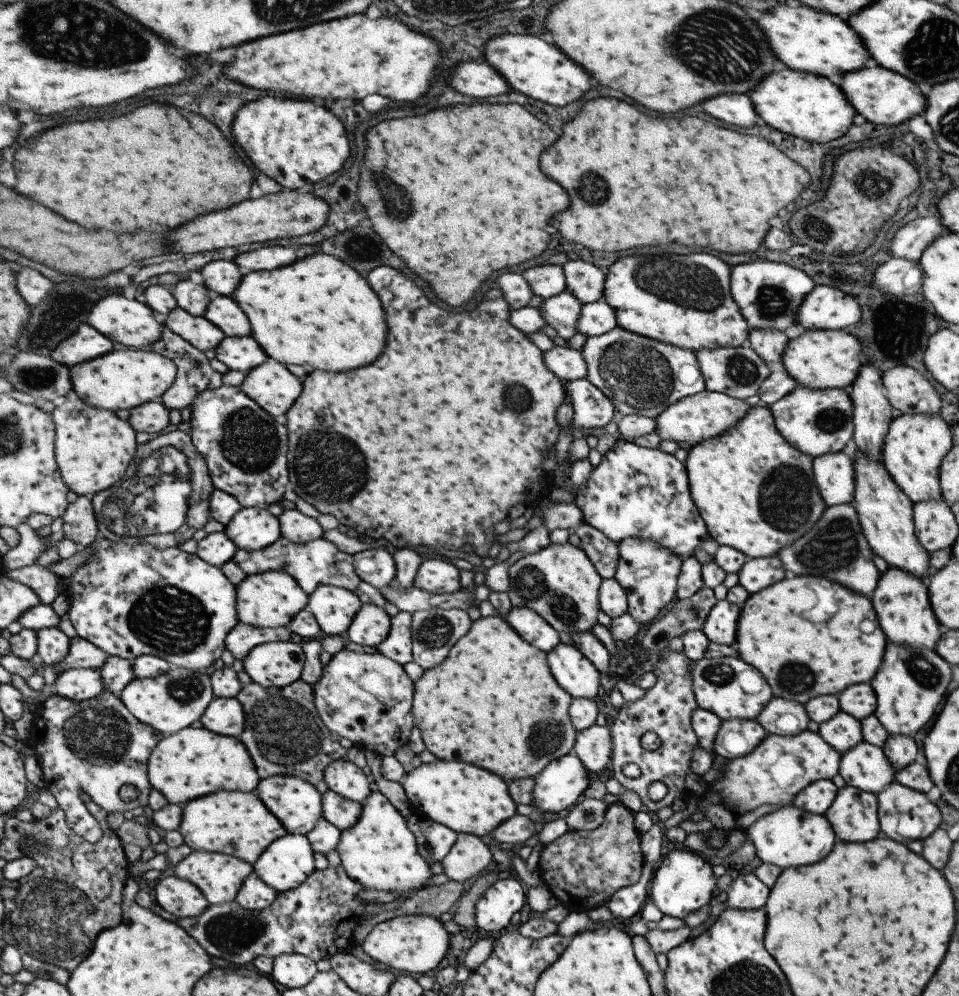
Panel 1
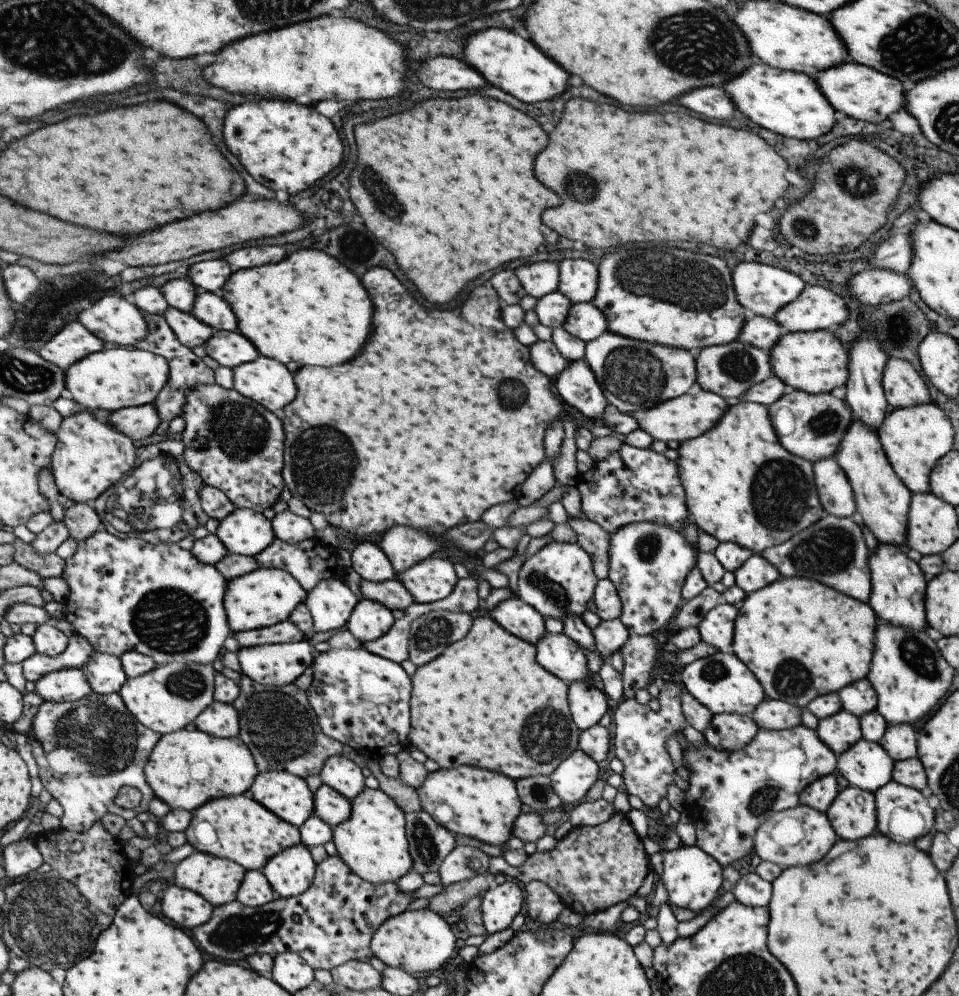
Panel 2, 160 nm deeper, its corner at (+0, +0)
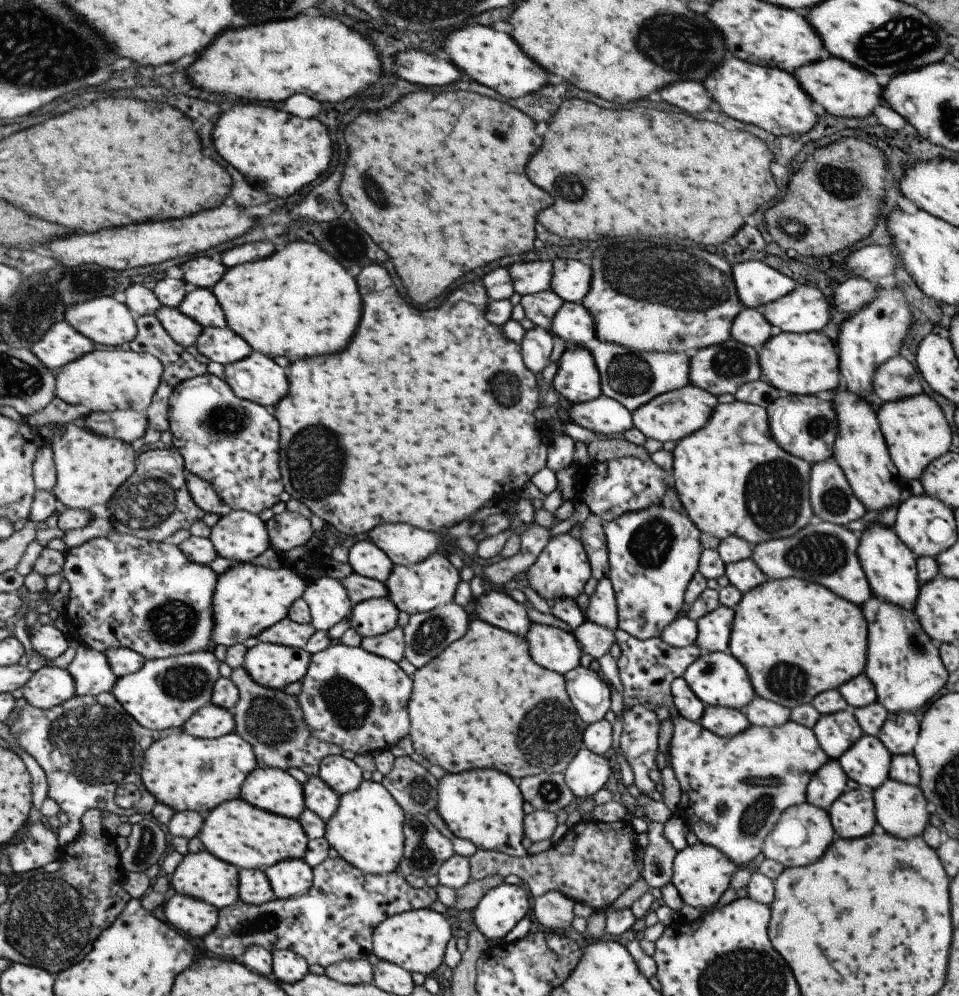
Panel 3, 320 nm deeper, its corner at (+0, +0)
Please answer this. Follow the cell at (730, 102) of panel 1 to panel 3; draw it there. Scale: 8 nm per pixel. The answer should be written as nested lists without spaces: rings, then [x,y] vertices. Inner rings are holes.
[[[675,82],[675,84],[669,84],[669,86],[659,90],[659,96],[667,104],[673,104],[679,110],[689,112],[689,114],[699,114],[709,104],[707,92],[697,82]]]

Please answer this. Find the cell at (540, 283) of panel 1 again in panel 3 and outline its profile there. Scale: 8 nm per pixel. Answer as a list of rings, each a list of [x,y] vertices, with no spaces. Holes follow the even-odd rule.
[[[549,261],[514,262],[507,267],[513,290],[530,295],[549,288],[552,264]]]

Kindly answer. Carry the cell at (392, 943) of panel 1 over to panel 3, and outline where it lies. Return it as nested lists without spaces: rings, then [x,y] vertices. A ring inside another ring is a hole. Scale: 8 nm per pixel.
[[[430,909],[403,911],[378,924],[374,931],[374,953],[382,961],[396,964],[408,973],[421,973],[426,977],[441,964],[450,936],[446,915]]]

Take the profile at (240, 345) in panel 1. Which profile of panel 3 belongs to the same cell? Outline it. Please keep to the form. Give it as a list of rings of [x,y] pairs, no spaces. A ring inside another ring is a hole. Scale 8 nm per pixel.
[[[229,326],[204,327],[195,346],[200,354],[223,366],[238,363],[254,351],[254,348]]]

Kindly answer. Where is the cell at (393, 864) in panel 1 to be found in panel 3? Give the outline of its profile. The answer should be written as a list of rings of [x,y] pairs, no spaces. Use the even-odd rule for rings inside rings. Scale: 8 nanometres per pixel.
[[[364,780],[357,791],[341,796],[341,804],[333,819],[326,821],[326,837],[334,853],[349,864],[372,875],[397,871],[403,848],[403,811],[382,784]]]

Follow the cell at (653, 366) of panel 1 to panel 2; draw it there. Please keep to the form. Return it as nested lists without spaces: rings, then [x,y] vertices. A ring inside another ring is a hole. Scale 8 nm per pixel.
[[[609,331],[603,332],[598,337],[585,343],[583,360],[591,369],[599,388],[608,404],[620,410],[622,413],[632,415],[639,409],[654,407],[657,403],[669,400],[690,390],[695,384],[694,353],[675,347],[652,345],[635,339],[626,339]]]

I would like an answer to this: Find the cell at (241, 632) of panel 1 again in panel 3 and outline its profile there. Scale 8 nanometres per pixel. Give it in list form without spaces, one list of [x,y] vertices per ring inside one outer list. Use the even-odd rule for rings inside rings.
[[[287,617],[263,631],[257,637],[257,640],[261,643],[273,643],[305,649],[316,631],[312,622],[303,624],[295,622],[291,617]]]

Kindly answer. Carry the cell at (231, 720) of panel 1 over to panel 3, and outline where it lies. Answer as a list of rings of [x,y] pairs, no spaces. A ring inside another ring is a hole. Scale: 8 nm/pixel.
[[[211,703],[197,711],[183,726],[185,733],[204,739],[216,739],[235,733],[234,713]]]

